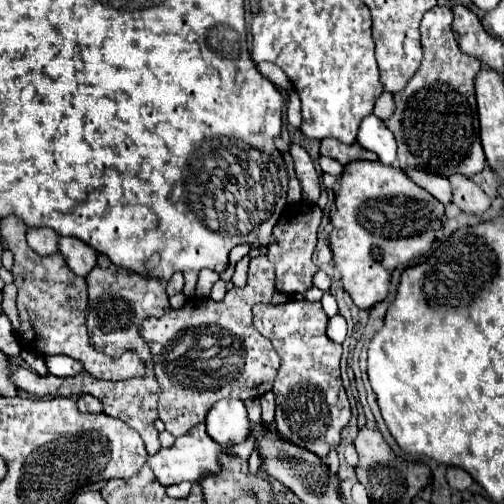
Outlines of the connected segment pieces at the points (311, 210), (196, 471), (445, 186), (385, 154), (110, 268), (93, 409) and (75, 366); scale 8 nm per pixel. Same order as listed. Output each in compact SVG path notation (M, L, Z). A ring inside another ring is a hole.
M297 201L285 207L283 221L277 221L277 225L273 227L273 235L275 235L275 243L269 247L269 259L275 261L275 283L277 283L277 291L281 293L305 293L311 287L313 275L317 273L317 265L313 263L313 251L317 245L317 227L321 223L321 209L315 203L307 203L307 201Z
M201 423L199 427L193 427L189 433L181 435L171 449L161 449L157 455L149 457L147 465L151 465L151 469L155 471L155 477L165 487L173 485L173 483L183 483L183 481L199 483L203 477L219 473L219 469L221 469L221 455L225 455L231 445L233 443L227 443L227 445L215 443L205 431L205 423Z
M403 169L403 173L407 173L407 177L411 177L413 183L417 183L425 191L429 191L443 205L451 201L451 185L449 185L449 181L445 177L439 177L439 175L433 175L433 173L425 173L421 169Z
M373 113L367 115L357 133L357 143L361 143L365 149L379 155L379 161L383 165L395 165L397 161L397 145L393 139L393 133L385 125L383 119L375 117Z
M99 255L97 265L87 277L89 285L89 315L87 329L91 337L91 345L105 353L107 357L119 357L125 351L135 351L139 359L145 363L151 361L151 353L147 343L139 337L139 325L145 317L161 317L169 309L169 299L165 293L167 281L153 279L149 275L141 275L129 269L121 269L109 261L107 255Z
M81 395L77 399L77 409L81 413L101 413L103 411L103 407L99 405L99 399L95 399L91 395Z
M53 355L53 357L45 357L45 365L49 369L49 373L53 375L75 375L79 371L83 371L81 363L71 359L71 357L65 357L65 355Z

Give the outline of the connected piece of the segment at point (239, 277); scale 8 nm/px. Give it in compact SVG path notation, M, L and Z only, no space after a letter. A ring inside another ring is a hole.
M245 255L239 263L237 263L237 267L235 267L235 275L233 275L233 279L231 279L231 283L235 285L235 287L245 287L247 285L247 267L249 267L249 255Z

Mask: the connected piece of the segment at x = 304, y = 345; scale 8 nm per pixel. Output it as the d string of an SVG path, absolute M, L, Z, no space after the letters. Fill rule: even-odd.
M287 301L281 305L263 305L257 303L253 307L253 323L259 329L261 335L265 335L275 351L281 357L281 369L279 375L273 383L273 393L275 393L275 427L281 439L295 443L307 451L313 451L319 457L327 457L331 449L335 449L341 441L341 429L349 423L351 419L351 409L349 409L349 399L345 395L345 387L339 375L339 359L341 359L341 345L333 343L325 335L329 317L323 313L321 303L311 303L311 301Z

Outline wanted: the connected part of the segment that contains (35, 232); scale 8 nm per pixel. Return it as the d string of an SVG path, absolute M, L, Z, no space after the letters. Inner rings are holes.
M49 227L27 229L27 243L37 255L53 255L59 247L59 233Z

